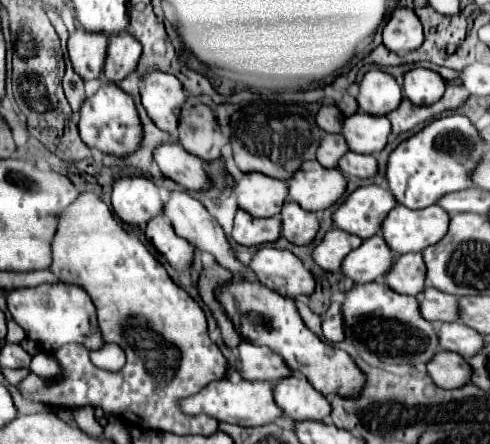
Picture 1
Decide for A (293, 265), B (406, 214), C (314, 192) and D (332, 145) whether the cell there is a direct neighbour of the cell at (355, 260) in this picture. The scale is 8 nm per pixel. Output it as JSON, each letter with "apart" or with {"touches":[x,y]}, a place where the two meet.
{"A":"apart","B":{"touches":[386,243]},"C":"apart","D":"apart"}

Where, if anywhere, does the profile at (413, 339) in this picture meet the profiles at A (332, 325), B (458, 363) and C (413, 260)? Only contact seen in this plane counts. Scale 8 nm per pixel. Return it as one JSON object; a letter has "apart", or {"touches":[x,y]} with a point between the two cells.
{"A":{"touches":[342,321]},"B":{"touches":[432,355]},"C":{"touches":[397,292]}}

